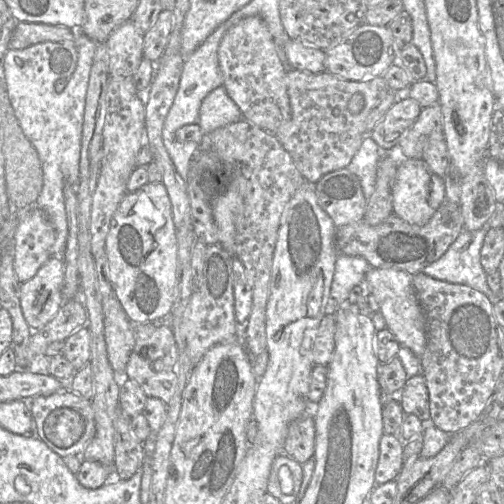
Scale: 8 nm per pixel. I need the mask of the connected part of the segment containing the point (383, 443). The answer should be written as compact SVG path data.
M384 434L379 442L379 461L375 471L375 485L395 481L403 466L404 441Z

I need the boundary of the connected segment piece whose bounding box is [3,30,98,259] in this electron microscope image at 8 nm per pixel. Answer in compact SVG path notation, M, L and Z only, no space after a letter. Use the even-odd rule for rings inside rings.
M78 30L75 41L48 41L24 49L9 48L3 59L3 71L10 103L23 134L35 148L41 162L43 186L35 205L42 210L55 229L56 239L51 249L51 256L56 258L63 259L68 237L68 220L63 187L68 182L75 187L77 192L79 183L79 162L86 93L97 46L97 42L89 39L81 30ZM60 78L68 79L68 81L65 89L58 93L55 91L54 84Z

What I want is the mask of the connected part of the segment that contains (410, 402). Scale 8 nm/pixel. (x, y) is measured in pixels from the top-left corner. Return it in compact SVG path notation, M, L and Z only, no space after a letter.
M422 374L408 378L397 399L405 414L413 414L421 421L430 419L429 393Z

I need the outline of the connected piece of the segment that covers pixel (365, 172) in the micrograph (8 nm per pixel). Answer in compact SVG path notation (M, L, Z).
M369 134L364 137L360 148L347 166L347 169L360 180L366 200L375 191L378 163L383 154L381 148Z

